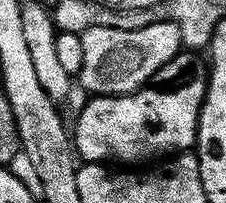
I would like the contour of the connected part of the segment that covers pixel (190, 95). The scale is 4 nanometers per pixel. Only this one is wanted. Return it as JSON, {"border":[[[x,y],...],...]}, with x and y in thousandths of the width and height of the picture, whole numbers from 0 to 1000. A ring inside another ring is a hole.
{"border":[[[863,256],[774,266],[686,360],[664,414],[619,424],[588,463],[389,478],[332,621],[323,601],[336,764],[372,803],[473,808],[496,793],[487,778],[531,778],[531,803],[597,808],[611,778],[668,778],[681,759],[841,744],[872,700],[881,537],[916,463],[925,345],[881,310],[881,281]]]}

